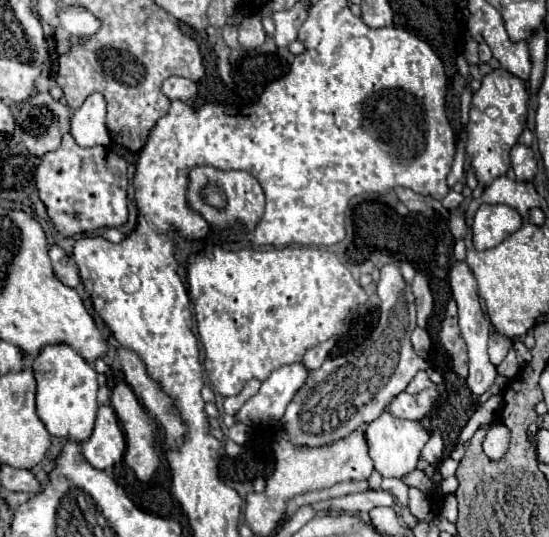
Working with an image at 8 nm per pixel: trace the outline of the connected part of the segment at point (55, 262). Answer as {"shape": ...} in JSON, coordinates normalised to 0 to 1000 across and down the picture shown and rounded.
{"shape":[[[106,456],[91,460],[91,482],[95,482],[95,497],[102,516],[124,531],[124,534],[138,534],[146,527],[146,512],[142,512],[142,497],[138,486]]]}

